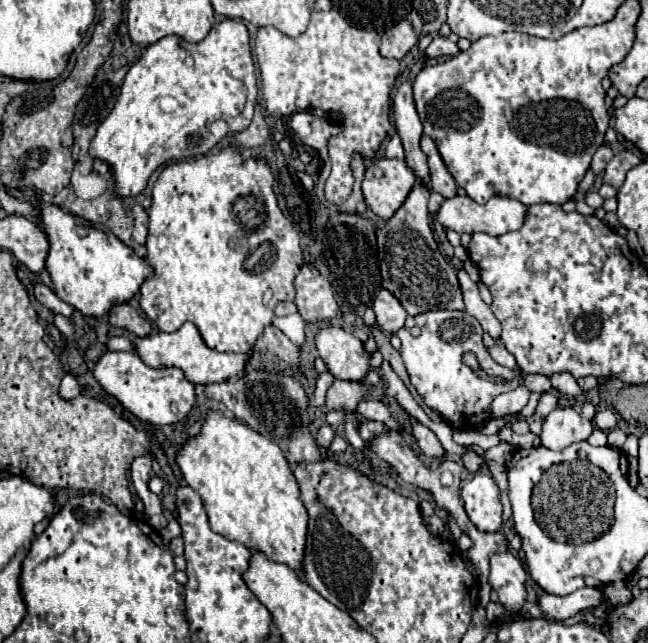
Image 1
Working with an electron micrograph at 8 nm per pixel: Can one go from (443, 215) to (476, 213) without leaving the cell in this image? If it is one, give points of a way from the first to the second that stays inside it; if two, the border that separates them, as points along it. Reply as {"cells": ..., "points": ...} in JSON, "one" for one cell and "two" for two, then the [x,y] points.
{"cells":"one","points":[[450,216]]}

